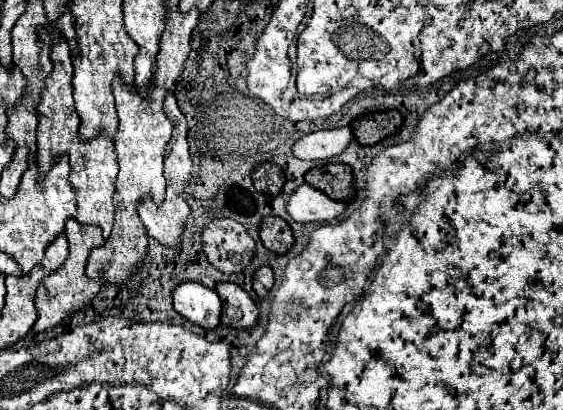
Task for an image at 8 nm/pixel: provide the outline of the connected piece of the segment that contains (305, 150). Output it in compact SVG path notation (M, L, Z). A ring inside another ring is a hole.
M335 128L335 130L319 130L303 136L295 142L293 154L301 160L327 160L339 156L353 140L353 130Z

